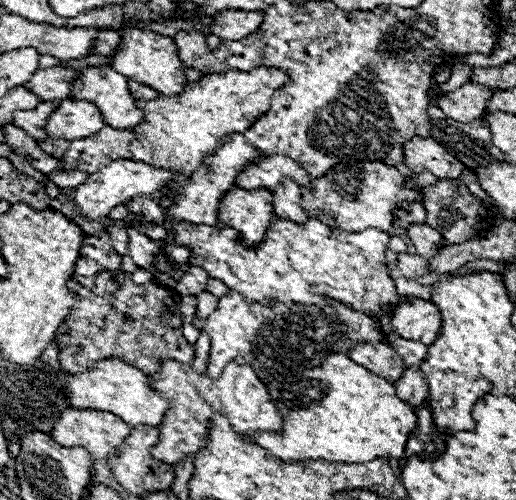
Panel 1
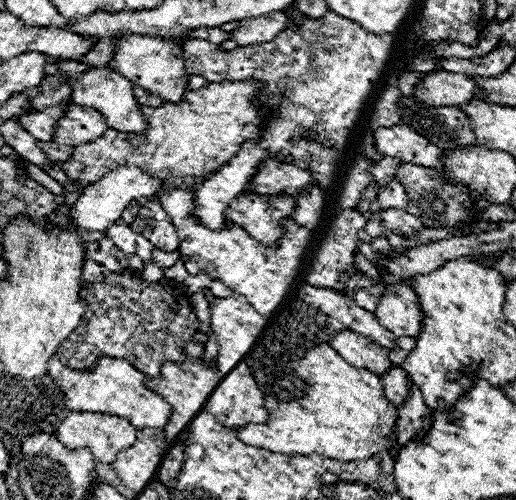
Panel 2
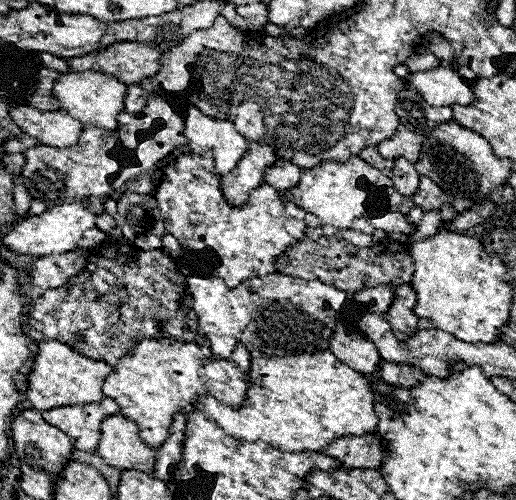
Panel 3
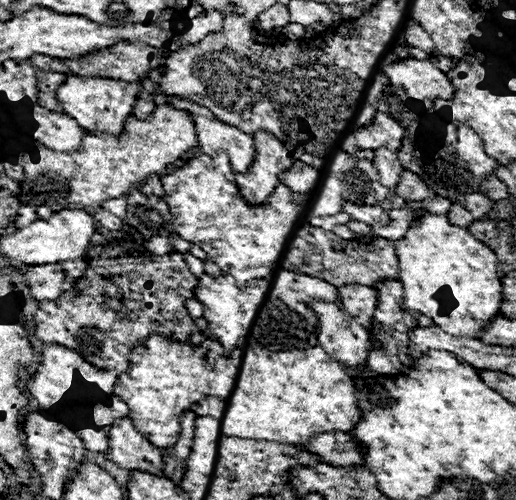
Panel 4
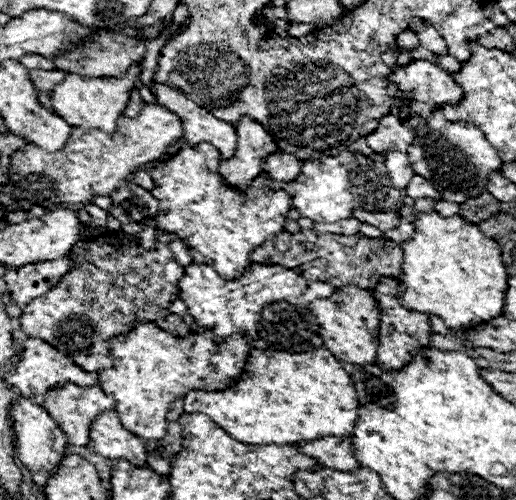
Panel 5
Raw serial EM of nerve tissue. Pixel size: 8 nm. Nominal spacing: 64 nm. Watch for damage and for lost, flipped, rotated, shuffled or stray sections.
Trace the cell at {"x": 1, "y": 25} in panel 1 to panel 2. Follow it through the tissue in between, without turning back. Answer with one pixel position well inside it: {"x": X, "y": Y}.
{"x": 5, "y": 36}

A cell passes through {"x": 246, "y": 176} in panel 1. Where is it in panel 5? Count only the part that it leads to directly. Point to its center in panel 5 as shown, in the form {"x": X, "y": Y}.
{"x": 199, "y": 125}

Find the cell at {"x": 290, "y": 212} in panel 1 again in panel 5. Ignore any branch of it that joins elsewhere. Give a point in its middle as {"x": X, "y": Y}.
{"x": 284, "y": 168}

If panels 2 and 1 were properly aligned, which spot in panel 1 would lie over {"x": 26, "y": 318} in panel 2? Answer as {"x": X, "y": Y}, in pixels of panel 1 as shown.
{"x": 16, "y": 312}

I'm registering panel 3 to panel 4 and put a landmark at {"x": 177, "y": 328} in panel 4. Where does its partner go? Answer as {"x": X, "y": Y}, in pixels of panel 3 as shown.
{"x": 166, "y": 324}

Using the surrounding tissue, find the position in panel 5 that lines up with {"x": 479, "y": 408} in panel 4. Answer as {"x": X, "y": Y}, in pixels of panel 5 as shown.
{"x": 486, "y": 411}

